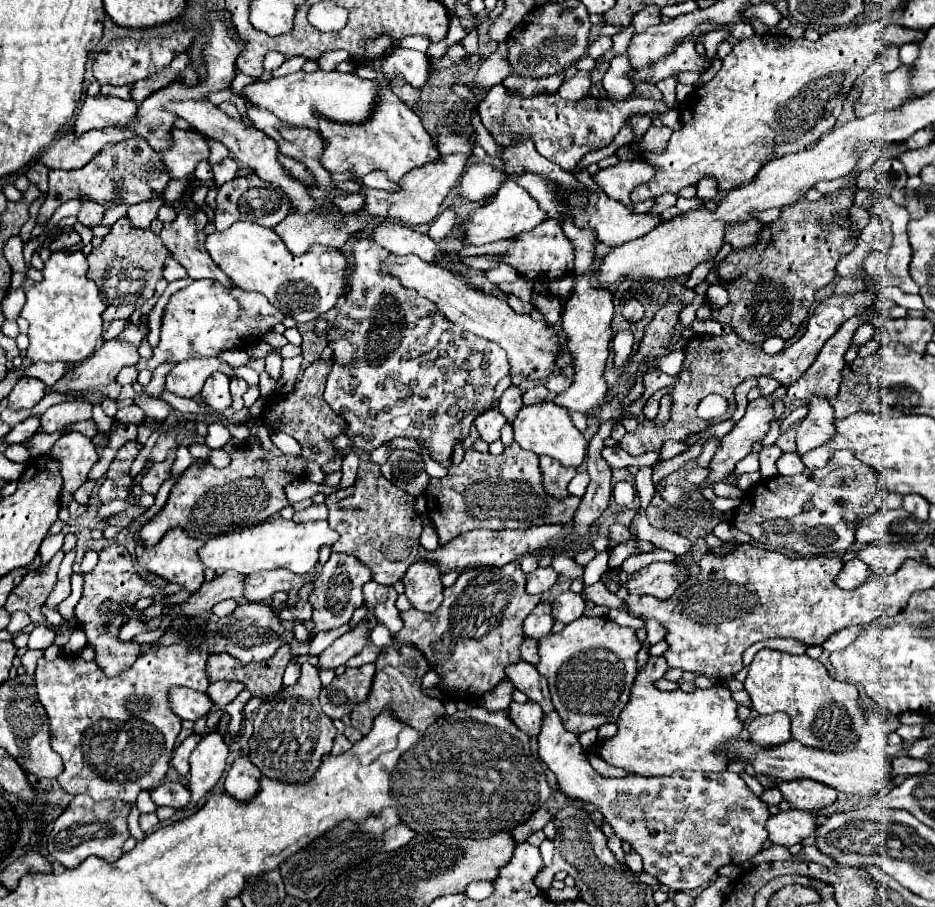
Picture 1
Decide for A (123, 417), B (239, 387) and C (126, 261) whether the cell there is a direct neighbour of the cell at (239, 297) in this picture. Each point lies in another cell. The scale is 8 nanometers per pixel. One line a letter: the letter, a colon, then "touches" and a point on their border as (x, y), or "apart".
A: apart
B: apart
C: apart

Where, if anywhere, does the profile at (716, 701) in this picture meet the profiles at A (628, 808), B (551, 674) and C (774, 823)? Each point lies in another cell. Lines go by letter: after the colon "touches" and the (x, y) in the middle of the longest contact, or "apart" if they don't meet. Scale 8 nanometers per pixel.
A: touches (677, 771)
B: touches (628, 698)
C: apart

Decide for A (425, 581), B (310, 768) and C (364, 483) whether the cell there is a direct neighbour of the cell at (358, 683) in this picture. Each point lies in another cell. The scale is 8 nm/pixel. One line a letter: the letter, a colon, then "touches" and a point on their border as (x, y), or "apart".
A: apart
B: touches (322, 708)
C: apart

